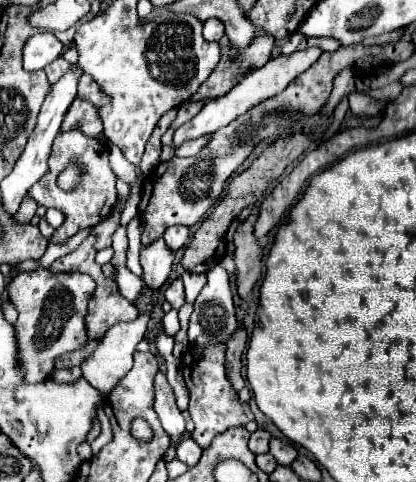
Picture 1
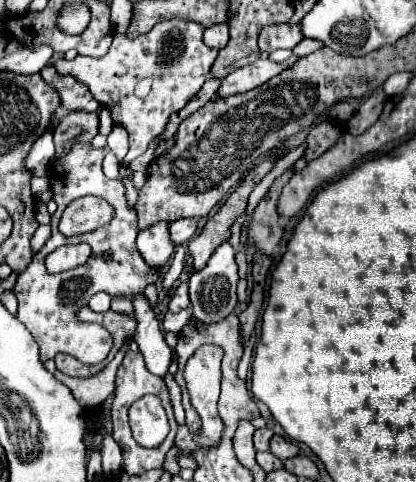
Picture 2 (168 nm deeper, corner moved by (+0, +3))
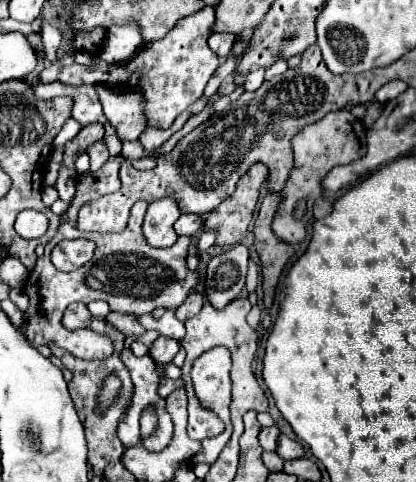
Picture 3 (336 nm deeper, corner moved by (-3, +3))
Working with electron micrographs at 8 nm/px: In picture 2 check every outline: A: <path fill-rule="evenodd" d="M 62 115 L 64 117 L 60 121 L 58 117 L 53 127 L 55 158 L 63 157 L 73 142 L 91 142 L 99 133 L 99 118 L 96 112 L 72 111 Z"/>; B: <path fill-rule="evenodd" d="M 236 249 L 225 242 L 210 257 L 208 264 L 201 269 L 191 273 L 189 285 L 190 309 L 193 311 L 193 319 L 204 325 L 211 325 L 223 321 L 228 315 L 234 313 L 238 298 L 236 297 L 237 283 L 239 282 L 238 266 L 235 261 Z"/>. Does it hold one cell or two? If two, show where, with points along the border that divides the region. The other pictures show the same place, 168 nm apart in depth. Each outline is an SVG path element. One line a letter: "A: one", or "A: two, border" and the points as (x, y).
A: one
B: one

